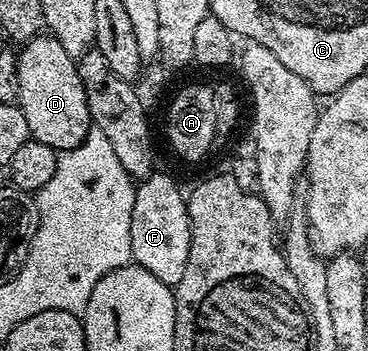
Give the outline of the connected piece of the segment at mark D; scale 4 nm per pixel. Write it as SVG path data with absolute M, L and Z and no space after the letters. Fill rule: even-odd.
M38 34L24 41L17 52L17 95L16 103L21 105L23 114L27 117L27 130L30 137L39 142L47 142L47 146L58 150L74 148L85 140L91 121L87 94L83 90L83 82L79 78L77 60L59 42L48 34Z

